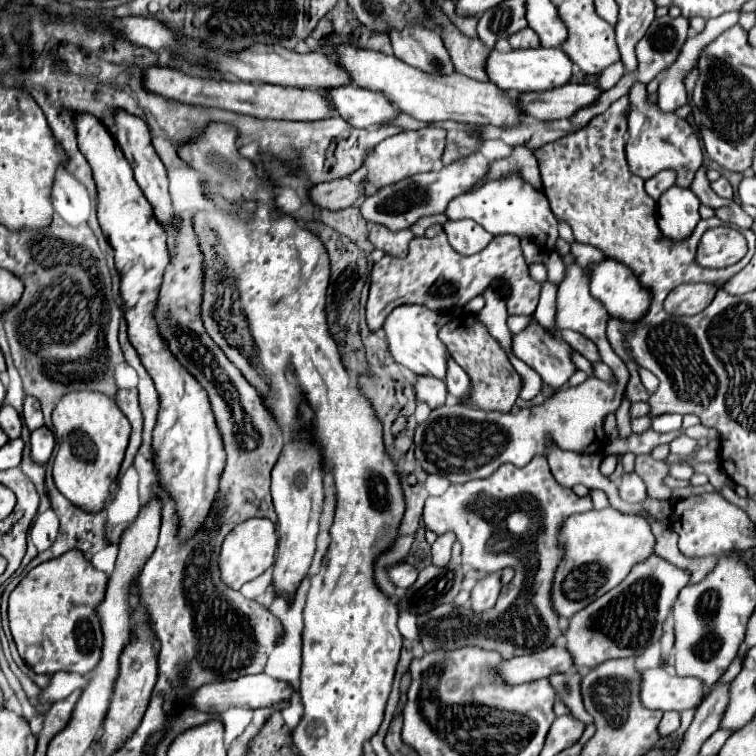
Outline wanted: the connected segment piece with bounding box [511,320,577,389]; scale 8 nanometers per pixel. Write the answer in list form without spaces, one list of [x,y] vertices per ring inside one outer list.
[[[533,320],[531,330],[513,336],[511,352],[554,389],[566,384],[577,370],[571,362],[571,346],[563,338],[551,336],[537,320]]]

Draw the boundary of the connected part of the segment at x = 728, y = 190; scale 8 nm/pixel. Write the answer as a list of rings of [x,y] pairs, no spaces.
[[[721,176],[719,180],[715,180],[715,182],[711,182],[711,188],[715,190],[715,194],[719,194],[721,198],[733,198],[733,188],[731,188],[731,184]]]

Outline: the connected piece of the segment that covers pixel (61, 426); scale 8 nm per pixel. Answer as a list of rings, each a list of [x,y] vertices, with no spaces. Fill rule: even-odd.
[[[69,392],[65,400],[53,410],[55,438],[59,440],[59,452],[53,462],[53,480],[57,490],[75,506],[89,514],[97,514],[105,508],[111,488],[117,480],[125,450],[129,444],[131,424],[117,408],[115,400],[101,392]]]

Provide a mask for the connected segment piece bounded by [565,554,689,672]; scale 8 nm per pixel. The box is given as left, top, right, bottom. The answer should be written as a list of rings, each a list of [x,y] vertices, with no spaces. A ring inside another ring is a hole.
[[[655,554],[635,564],[627,578],[619,582],[619,586],[599,596],[595,602],[591,602],[569,620],[565,646],[573,656],[575,670],[581,672],[585,670],[585,666],[589,670],[611,658],[631,658],[643,654],[645,646],[661,638],[661,626],[667,618],[667,612],[673,606],[679,590],[687,584],[689,574],[685,570]]]

